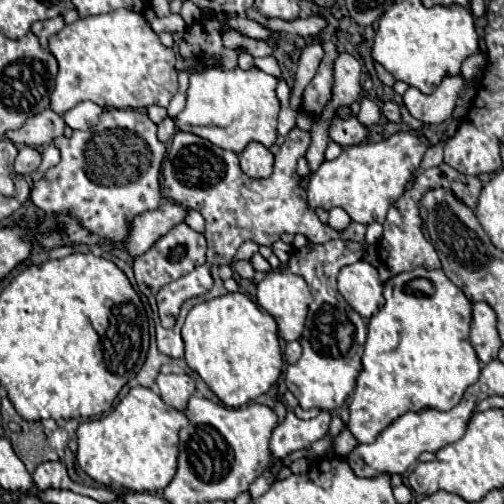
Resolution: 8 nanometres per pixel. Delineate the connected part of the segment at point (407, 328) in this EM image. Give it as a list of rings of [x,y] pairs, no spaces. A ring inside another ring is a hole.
[[[416,267],[412,271],[406,271],[406,273],[398,273],[390,279],[390,283],[384,283],[384,297],[386,297],[386,305],[382,307],[380,315],[372,315],[370,323],[368,323],[368,337],[366,337],[366,345],[364,345],[364,371],[360,373],[358,381],[356,381],[356,389],[354,389],[354,395],[352,395],[352,401],[350,401],[350,421],[348,421],[348,429],[350,433],[358,439],[358,443],[372,443],[380,431],[384,431],[394,419],[402,417],[404,413],[408,411],[418,411],[422,407],[434,407],[438,411],[448,411],[452,409],[454,405],[458,405],[458,401],[462,399],[466,387],[470,387],[472,383],[478,381],[478,375],[480,375],[480,361],[476,357],[476,351],[472,349],[470,345],[470,325],[472,325],[472,303],[466,299],[466,295],[462,293],[460,287],[456,287],[446,275],[442,269],[424,269],[424,267]],[[422,283],[430,283],[430,291],[422,291],[420,285]]]

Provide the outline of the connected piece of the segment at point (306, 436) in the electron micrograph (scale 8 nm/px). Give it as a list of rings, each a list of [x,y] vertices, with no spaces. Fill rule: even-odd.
[[[292,411],[286,413],[286,419],[274,429],[270,439],[270,451],[272,457],[284,459],[290,453],[312,445],[314,441],[322,439],[328,433],[330,425],[330,413],[322,411],[318,417],[302,421]]]

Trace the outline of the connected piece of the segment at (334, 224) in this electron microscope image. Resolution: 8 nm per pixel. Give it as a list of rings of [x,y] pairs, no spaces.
[[[332,207],[332,209],[330,209],[330,219],[328,219],[328,223],[330,223],[330,227],[332,227],[332,229],[342,231],[342,229],[346,229],[346,227],[348,227],[350,217],[348,217],[348,215],[346,215],[346,211],[342,211],[340,207]]]

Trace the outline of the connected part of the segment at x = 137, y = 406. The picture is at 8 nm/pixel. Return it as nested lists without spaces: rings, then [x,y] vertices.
[[[134,387],[130,389],[124,399],[114,407],[112,413],[108,413],[102,419],[80,423],[78,427],[78,453],[76,461],[84,473],[88,473],[96,483],[106,487],[122,487],[120,491],[148,491],[156,493],[164,489],[172,477],[176,475],[178,465],[178,431],[186,427],[188,419],[182,411],[176,411],[168,407],[160,395],[156,395],[152,389],[146,387]]]

